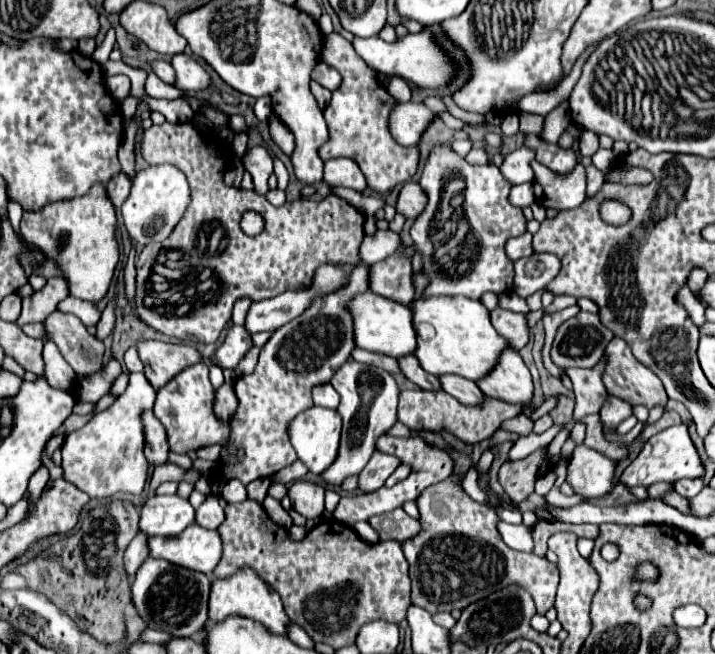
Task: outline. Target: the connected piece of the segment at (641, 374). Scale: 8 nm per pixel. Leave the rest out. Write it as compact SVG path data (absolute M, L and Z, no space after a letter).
M613 338L613 342L607 346L605 354L609 356L609 360L607 360L607 366L605 366L603 380L605 380L605 388L607 388L609 394L629 402L631 406L643 404L647 408L653 408L655 404L667 404L667 394L665 394L661 380L633 356L633 352L629 350L629 346L623 340Z

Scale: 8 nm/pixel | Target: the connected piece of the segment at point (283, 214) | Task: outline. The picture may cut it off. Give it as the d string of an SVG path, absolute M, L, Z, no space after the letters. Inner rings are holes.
M165 122L163 126L153 124L149 130L143 132L143 136L141 136L143 160L147 164L167 164L169 162L169 164L177 166L189 180L191 204L189 204L187 212L183 214L181 222L171 232L171 236L163 242L145 246L135 262L135 268L137 268L135 306L137 306L139 318L153 330L159 330L171 338L179 338L183 342L187 342L187 338L189 338L191 342L203 342L203 344L217 342L223 328L229 324L233 304L239 298L251 298L253 302L259 302L259 300L283 294L287 290L305 290L311 286L315 270L323 264L333 264L333 266L361 264L359 246L365 236L365 230L363 230L365 216L357 208L353 208L347 200L343 200L335 194L329 194L321 202L295 200L295 202L285 202L283 206L273 206L267 202L265 196L227 186L223 182L223 176L229 166L229 156L221 148L217 148L217 140L211 140L211 138L213 136L203 136L195 128L193 122L179 122L179 124ZM245 210L261 210L261 214L265 218L263 234L251 238L241 232L239 220ZM159 248L183 250L183 254L185 254L183 264L191 266L191 270L183 272L179 280L165 278L165 306L153 306L147 302L147 282L149 282L155 258L159 254Z

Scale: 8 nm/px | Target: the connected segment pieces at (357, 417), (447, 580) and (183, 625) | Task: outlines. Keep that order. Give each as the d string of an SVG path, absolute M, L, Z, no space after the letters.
M353 358L345 362L331 378L331 386L339 392L339 416L343 418L343 434L341 434L341 446L337 454L337 462L325 470L323 480L329 484L341 484L343 478L351 474L359 474L369 462L371 454L375 452L375 438L385 434L395 422L397 422L397 396L399 388L391 374L387 374L381 368L373 368L367 364L361 364Z
M485 450L481 458L473 464L479 474L479 488L491 500L487 504L475 502L463 490L463 474L453 474L425 488L417 498L421 530L417 536L407 538L403 542L403 552L409 562L409 576L413 588L411 602L431 614L463 610L465 606L487 598L491 592L503 590L511 584L531 594L537 614L545 614L555 602L559 582L557 566L551 564L547 558L511 550L497 530L499 498L489 488L491 462L493 454L491 450Z
M151 556L143 562L133 580L133 604L139 616L147 622L149 628L169 632L173 636L195 638L197 634L203 632L207 622L209 592L211 592L209 576Z

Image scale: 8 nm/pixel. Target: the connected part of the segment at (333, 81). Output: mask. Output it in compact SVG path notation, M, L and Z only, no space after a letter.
M317 62L315 70L313 70L313 80L317 80L321 86L325 86L327 90L335 90L339 84L341 84L341 76L335 68L323 64L323 62Z

